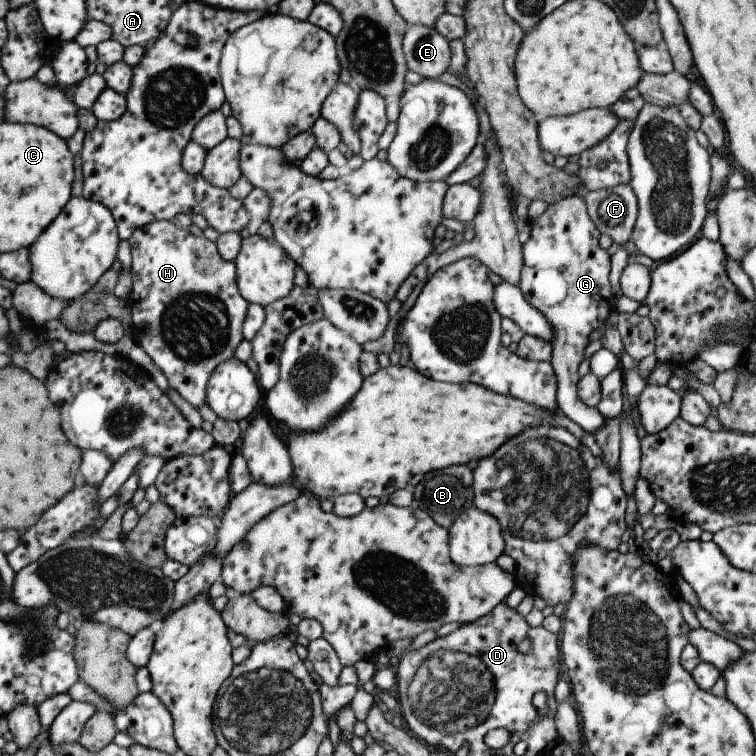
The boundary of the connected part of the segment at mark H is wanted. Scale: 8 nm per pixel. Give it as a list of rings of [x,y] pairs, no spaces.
[[[153,221],[133,230],[133,234],[126,240],[130,246],[131,255],[131,280],[132,289],[127,298],[128,307],[131,316],[131,336],[132,339],[144,350],[144,353],[159,367],[159,370],[165,376],[169,387],[179,393],[179,396],[190,404],[193,408],[198,409],[206,404],[206,384],[213,369],[223,361],[233,357],[233,351],[241,340],[243,340],[242,326],[248,302],[241,298],[236,283],[236,268],[231,261],[226,261],[219,256],[216,244],[205,237],[194,236],[187,229],[182,229],[174,225],[171,221]]]

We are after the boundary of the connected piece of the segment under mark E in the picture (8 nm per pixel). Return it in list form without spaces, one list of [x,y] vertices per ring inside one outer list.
[[[408,25],[402,36],[402,51],[408,70],[433,79],[449,71],[448,40],[434,28]]]

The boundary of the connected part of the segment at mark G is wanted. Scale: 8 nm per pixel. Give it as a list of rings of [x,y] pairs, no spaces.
[[[577,195],[564,197],[551,203],[543,214],[531,220],[528,226],[530,227],[529,238],[522,244],[523,268],[517,288],[523,298],[545,317],[552,330],[548,363],[556,378],[556,408],[558,412],[569,418],[571,422],[578,424],[584,432],[592,433],[603,424],[604,418],[596,407],[585,406],[579,400],[576,391],[576,384],[580,379],[577,375],[577,366],[584,358],[583,350],[591,342],[589,334],[593,329],[602,327],[613,310],[616,297],[609,291],[609,281],[607,281],[609,255],[605,249],[598,245],[600,232],[589,218],[584,200]]]

